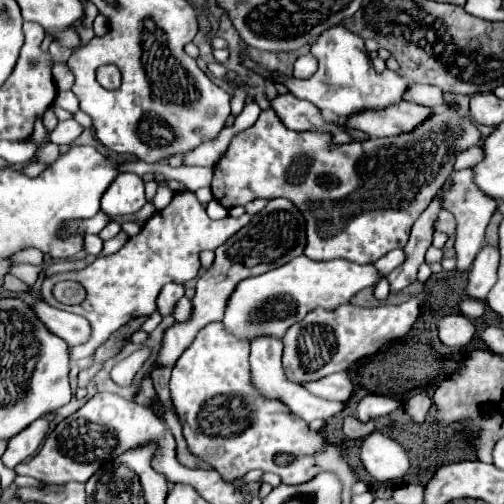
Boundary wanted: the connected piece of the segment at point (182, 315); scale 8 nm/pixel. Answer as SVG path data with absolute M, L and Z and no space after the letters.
M182 298L182 300L176 304L172 316L174 316L178 322L186 322L186 320L192 316L192 300Z

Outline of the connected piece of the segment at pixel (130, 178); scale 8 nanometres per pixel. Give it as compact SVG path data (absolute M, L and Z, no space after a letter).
M118 174L102 196L102 210L110 216L128 216L146 204L144 182L136 174Z

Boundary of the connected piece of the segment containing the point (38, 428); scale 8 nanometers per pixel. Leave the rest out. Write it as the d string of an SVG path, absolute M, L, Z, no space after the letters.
M44 418L34 420L28 428L24 428L24 432L16 434L10 440L6 452L2 454L2 462L8 468L14 468L16 464L20 464L26 458L34 456L34 452L40 448L40 444L46 438L46 434L48 434L48 420L44 420Z

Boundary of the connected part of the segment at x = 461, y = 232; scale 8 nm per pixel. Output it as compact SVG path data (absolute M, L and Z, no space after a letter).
M454 170L450 176L452 186L444 192L442 200L444 200L444 210L450 210L456 216L458 228L456 228L456 260L458 260L458 270L468 270L474 262L474 256L478 254L478 250L482 248L484 242L484 232L486 226L492 218L492 214L496 212L496 200L486 196L476 184L474 184L474 170Z

